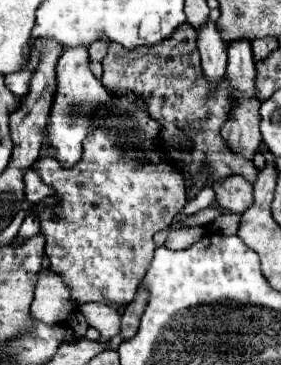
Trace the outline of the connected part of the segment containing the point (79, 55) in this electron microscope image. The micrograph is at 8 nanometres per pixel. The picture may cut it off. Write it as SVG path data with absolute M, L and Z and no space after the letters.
M87 47L65 49L57 61L55 71L57 71L57 89L53 95L47 125L43 129L43 141L55 153L55 159L61 163L61 167L73 167L75 163L79 163L83 153L83 141L93 129L89 117L93 117L93 113L99 107L103 107L107 99L111 99L111 95L105 91L101 81L97 81L89 71Z

